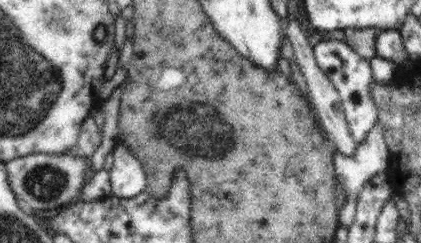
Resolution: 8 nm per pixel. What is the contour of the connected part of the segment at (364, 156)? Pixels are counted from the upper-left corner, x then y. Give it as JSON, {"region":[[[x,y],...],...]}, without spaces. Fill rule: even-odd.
{"region":[[[378,123],[372,127],[372,130],[368,132],[366,140],[357,144],[357,148],[354,156],[344,157],[342,153],[337,151],[333,155],[333,163],[341,186],[344,186],[347,193],[347,202],[338,209],[339,225],[349,227],[354,224],[355,214],[357,211],[358,197],[362,188],[367,184],[368,180],[372,178],[374,174],[384,173],[388,170],[389,166],[389,151],[386,141],[384,141],[384,128],[382,124]]]}

